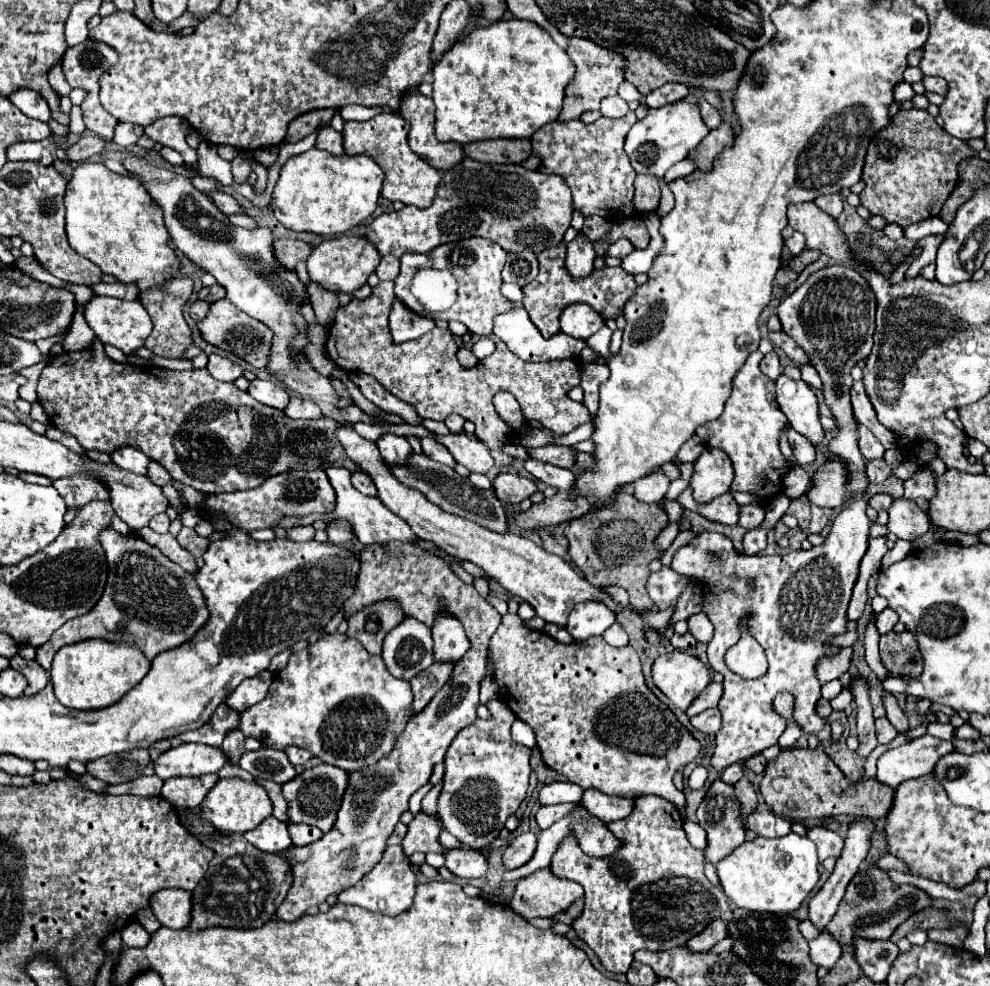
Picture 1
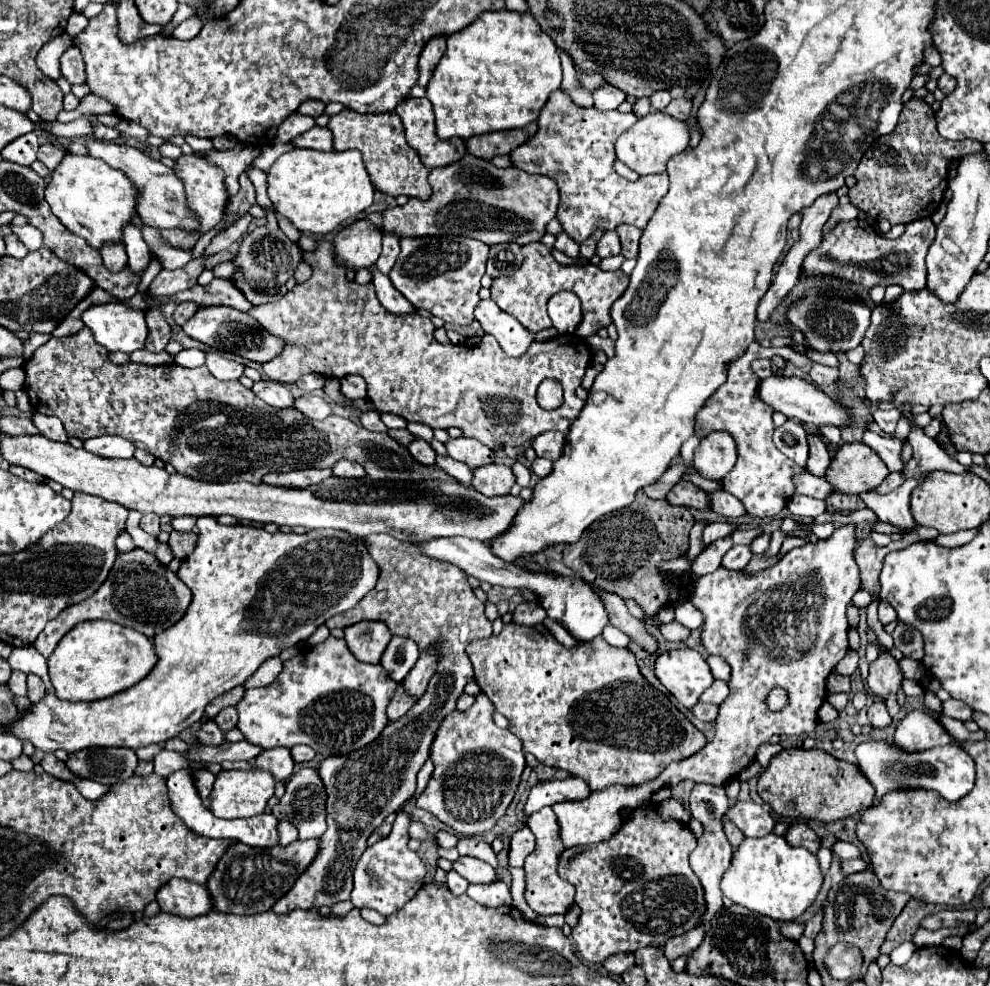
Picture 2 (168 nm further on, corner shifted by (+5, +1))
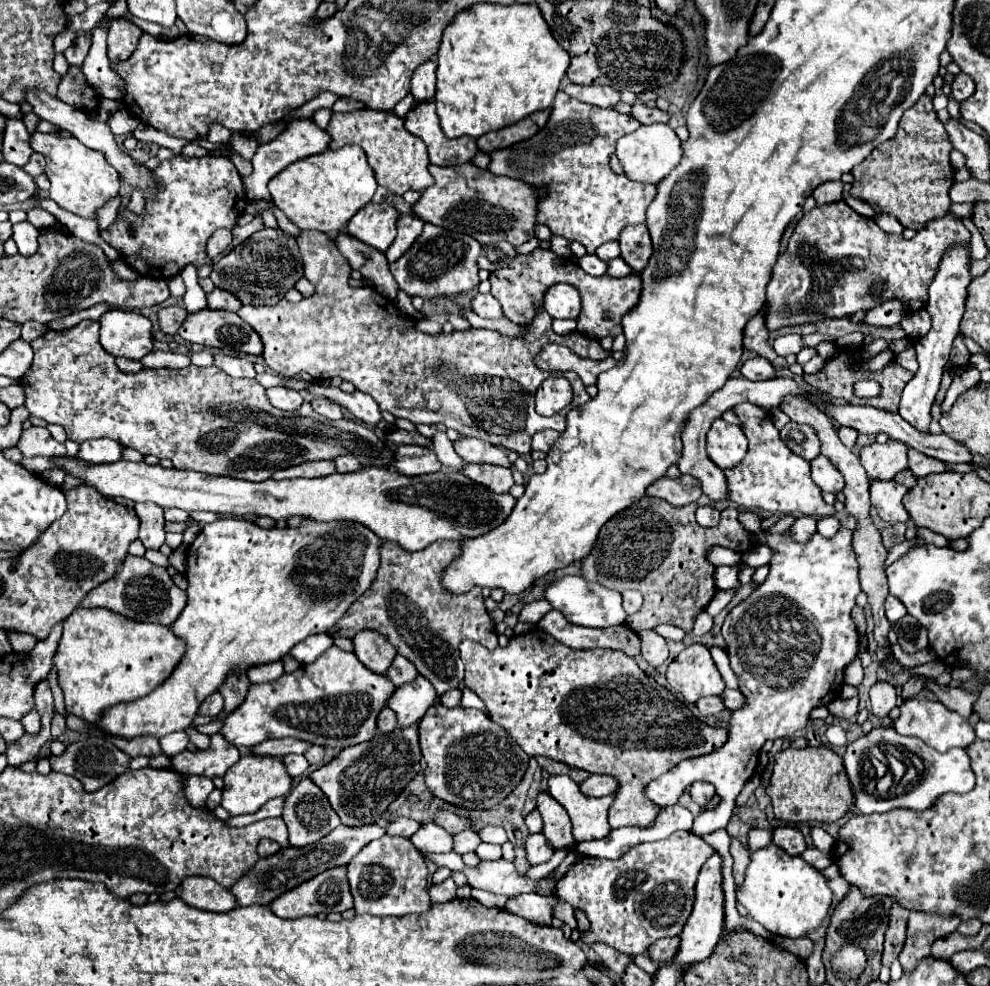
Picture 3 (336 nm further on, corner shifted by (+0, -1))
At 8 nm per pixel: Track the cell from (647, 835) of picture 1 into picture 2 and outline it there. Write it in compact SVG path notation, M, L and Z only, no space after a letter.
M654 803L636 807L628 821L602 843L566 849L560 855L558 873L576 887L576 903L582 909L572 939L584 961L602 965L618 953L634 953L642 947L664 947L668 939L694 929L706 913L704 889L688 865L696 837L686 823L662 821Z

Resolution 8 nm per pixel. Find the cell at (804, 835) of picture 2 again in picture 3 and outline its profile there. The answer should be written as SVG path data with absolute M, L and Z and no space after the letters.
M777 827L777 829L773 829L773 841L771 843L781 847L783 851L787 851L789 855L801 855L807 849L803 835L795 827Z

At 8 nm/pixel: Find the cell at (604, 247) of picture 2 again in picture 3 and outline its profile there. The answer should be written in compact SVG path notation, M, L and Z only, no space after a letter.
M613 241L613 243L603 243L601 247L597 247L597 253L595 253L601 261L611 261L615 257L619 257L619 243Z

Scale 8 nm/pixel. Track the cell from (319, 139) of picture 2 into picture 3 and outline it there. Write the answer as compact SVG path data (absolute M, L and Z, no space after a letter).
M291 119L283 133L279 133L277 139L269 141L269 143L261 143L251 159L253 163L253 173L249 177L243 177L243 183L245 183L245 193L249 199L253 199L253 195L269 195L269 189L267 189L267 183L271 181L271 177L275 177L279 171L283 171L283 167L291 165L293 161L299 161L299 159L305 159L309 155L317 155L317 153L323 153L327 151L329 147L329 133L319 129L313 119Z

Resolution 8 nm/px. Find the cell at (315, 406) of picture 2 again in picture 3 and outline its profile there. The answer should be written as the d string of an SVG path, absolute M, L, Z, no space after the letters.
M313 399L311 405L319 415L323 415L327 419L343 419L343 409L339 403L333 403L327 399Z

